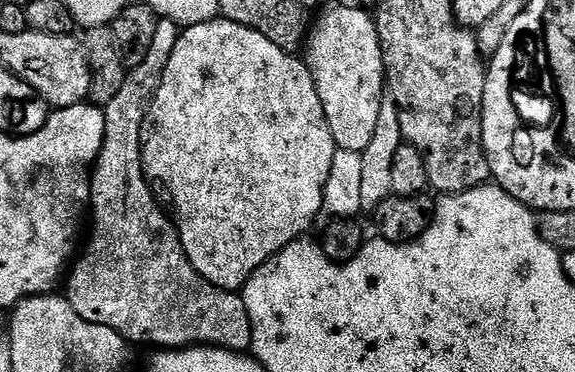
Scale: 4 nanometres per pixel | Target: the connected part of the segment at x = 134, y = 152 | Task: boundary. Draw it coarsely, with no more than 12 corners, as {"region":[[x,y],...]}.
{"region":[[176,23],[104,107],[71,309],[130,344],[248,352],[141,164]]}

